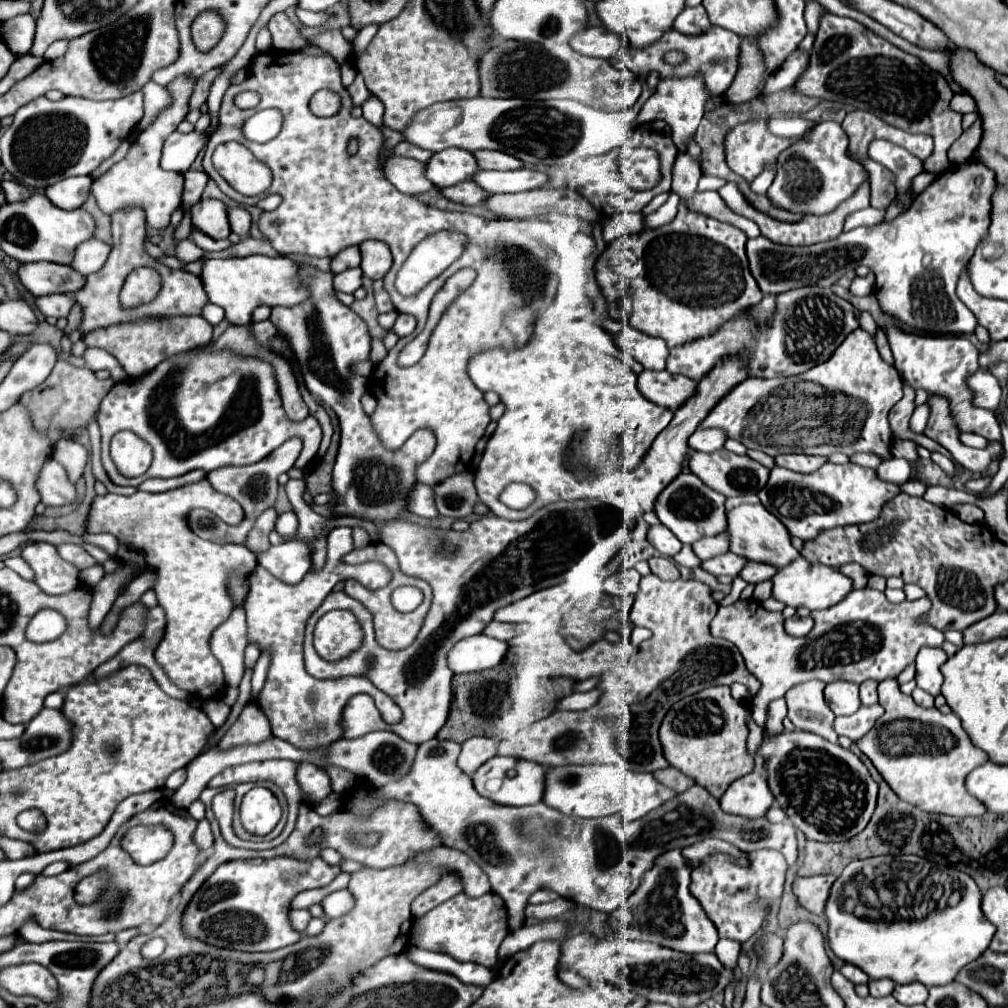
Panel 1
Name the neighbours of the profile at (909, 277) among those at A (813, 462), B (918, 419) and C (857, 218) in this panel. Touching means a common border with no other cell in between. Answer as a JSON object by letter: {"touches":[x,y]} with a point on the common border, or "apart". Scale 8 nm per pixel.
{"A":"apart","B":"apart","C":{"touches":[864,225]}}

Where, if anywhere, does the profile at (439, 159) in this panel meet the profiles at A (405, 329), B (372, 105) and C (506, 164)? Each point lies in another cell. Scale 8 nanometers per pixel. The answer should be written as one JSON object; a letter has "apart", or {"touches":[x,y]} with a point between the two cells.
{"A":"apart","B":"apart","C":{"touches":[476,160]}}

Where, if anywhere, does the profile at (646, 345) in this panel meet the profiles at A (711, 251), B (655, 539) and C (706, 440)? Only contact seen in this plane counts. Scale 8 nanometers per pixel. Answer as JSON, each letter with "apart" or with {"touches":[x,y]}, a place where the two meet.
{"A":{"touches":[648,334]},"B":"apart","C":"apart"}

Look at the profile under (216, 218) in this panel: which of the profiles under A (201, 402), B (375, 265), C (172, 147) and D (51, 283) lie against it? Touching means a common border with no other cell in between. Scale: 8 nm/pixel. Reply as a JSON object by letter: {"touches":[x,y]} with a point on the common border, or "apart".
{"A":"apart","B":"apart","C":"apart","D":"apart"}

